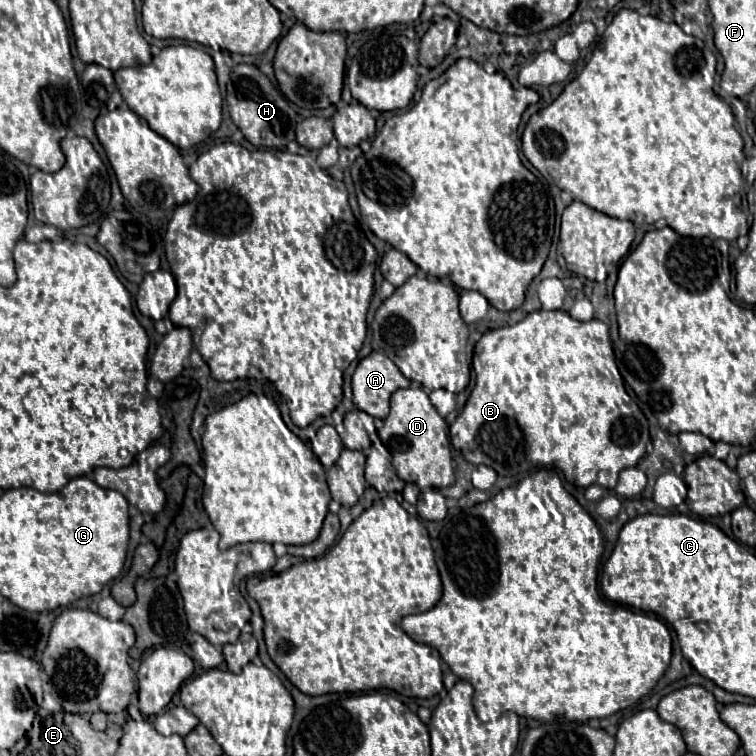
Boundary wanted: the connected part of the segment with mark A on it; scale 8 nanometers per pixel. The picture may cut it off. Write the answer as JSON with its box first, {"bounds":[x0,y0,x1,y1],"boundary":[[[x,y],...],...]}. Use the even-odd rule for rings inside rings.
{"bounds":[353,351,409,419],"boundary":[[[373,351],[359,361],[353,373],[353,403],[371,417],[385,419],[391,395],[401,387],[409,387],[409,383],[385,353]]]}

